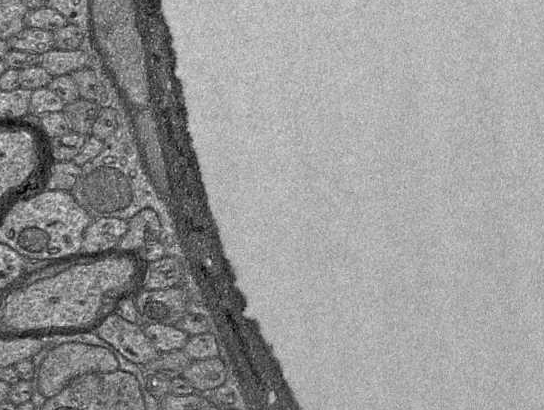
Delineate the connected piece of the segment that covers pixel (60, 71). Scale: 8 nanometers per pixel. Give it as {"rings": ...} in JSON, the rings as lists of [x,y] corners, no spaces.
{"rings":[[[56,48],[40,54],[39,65],[53,77],[71,74],[85,68],[87,54],[80,49],[63,51]]]}

